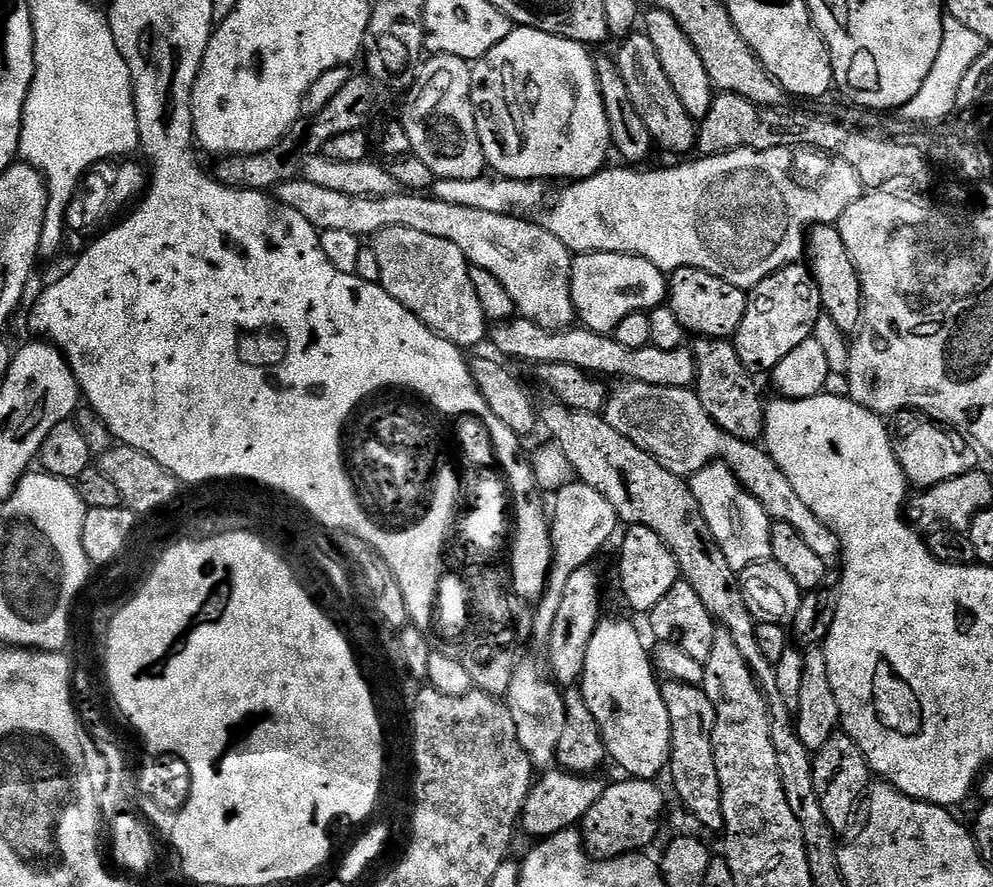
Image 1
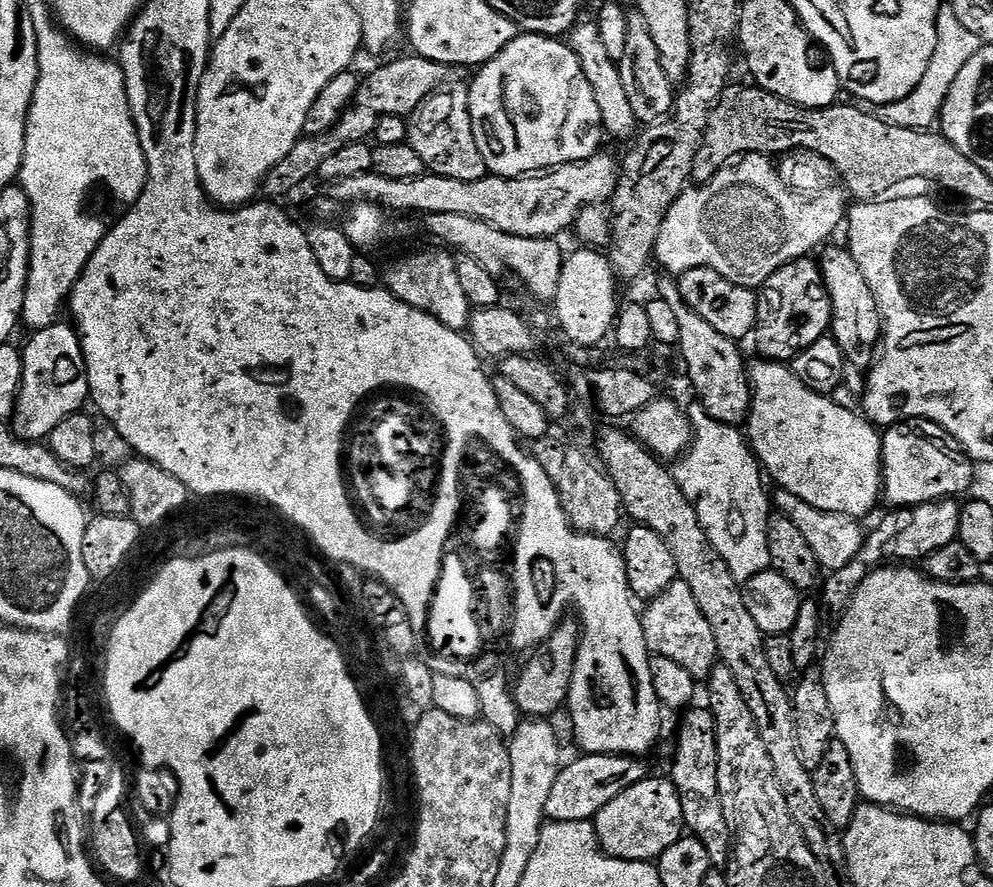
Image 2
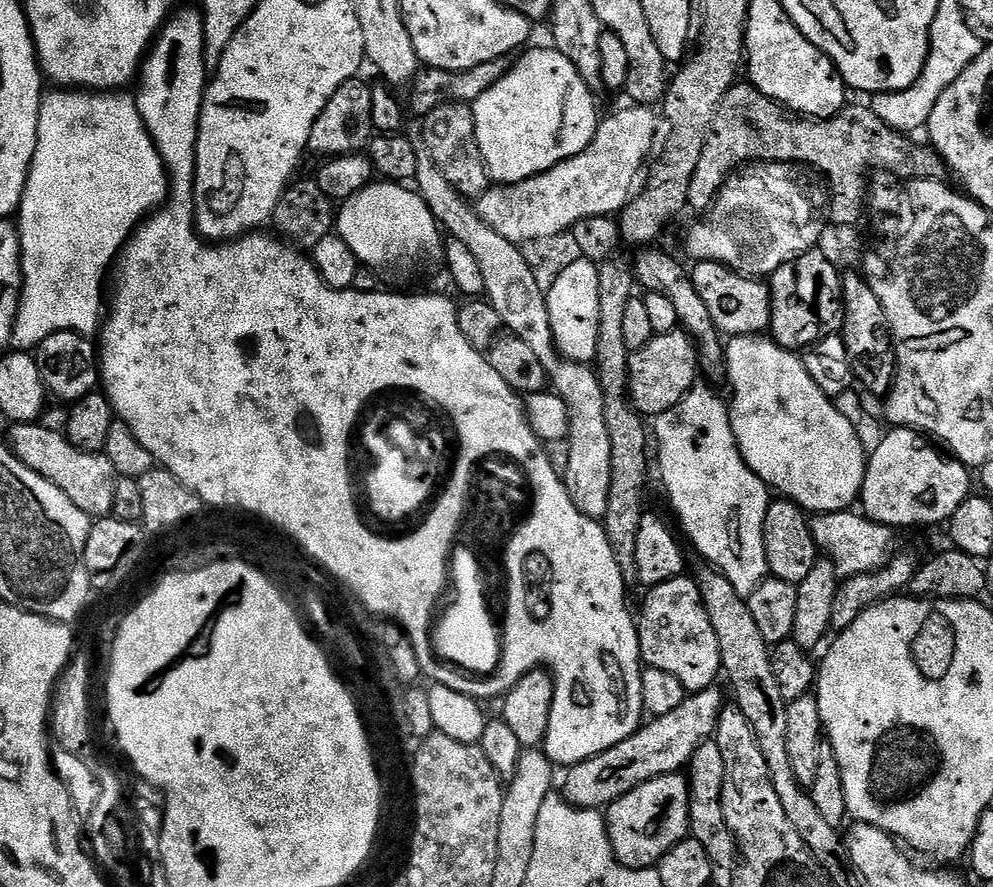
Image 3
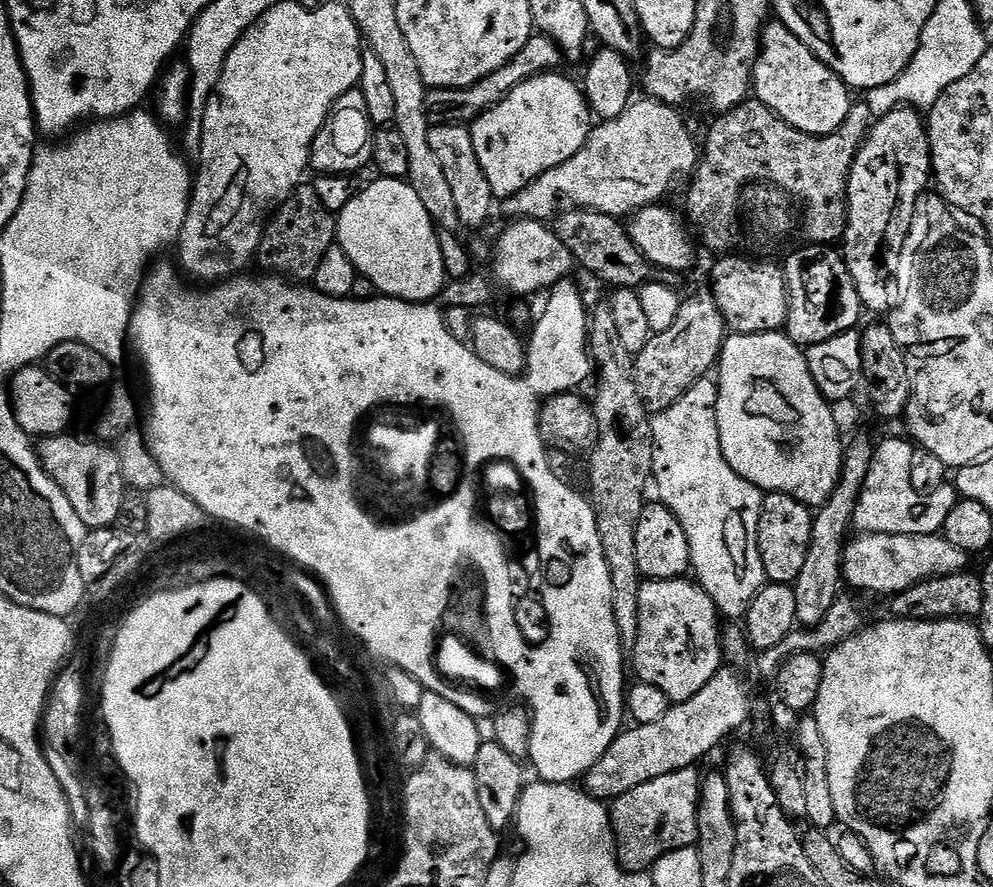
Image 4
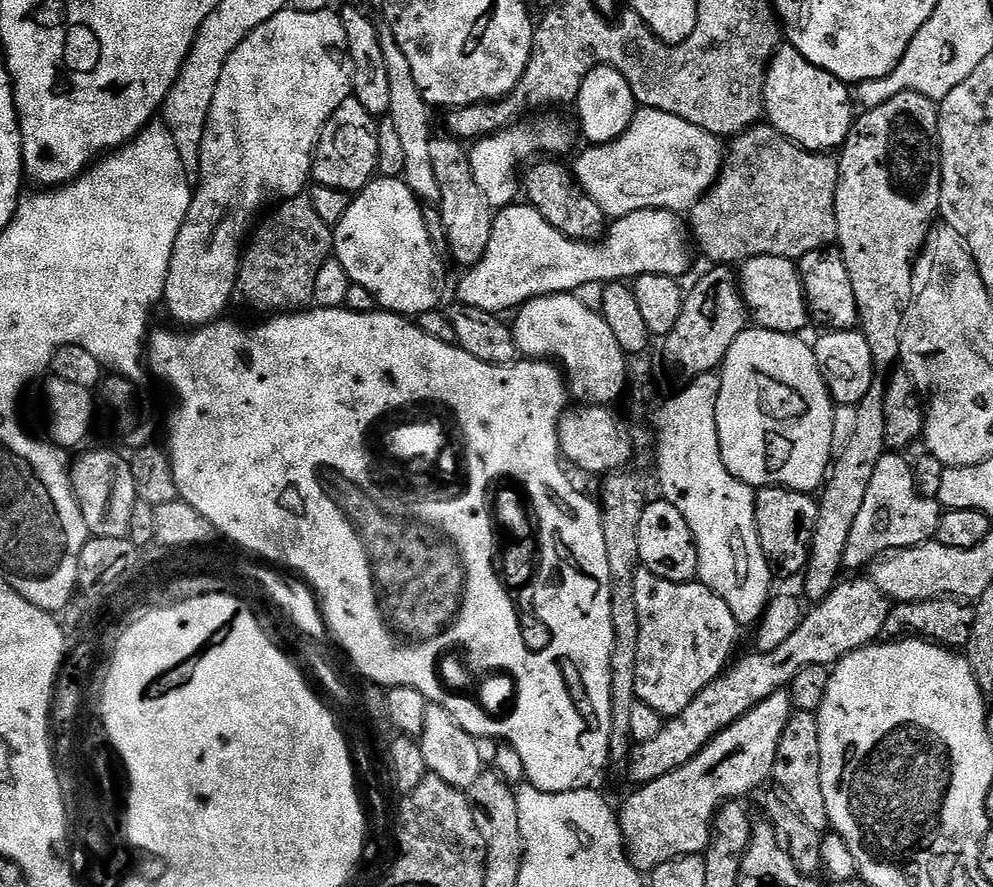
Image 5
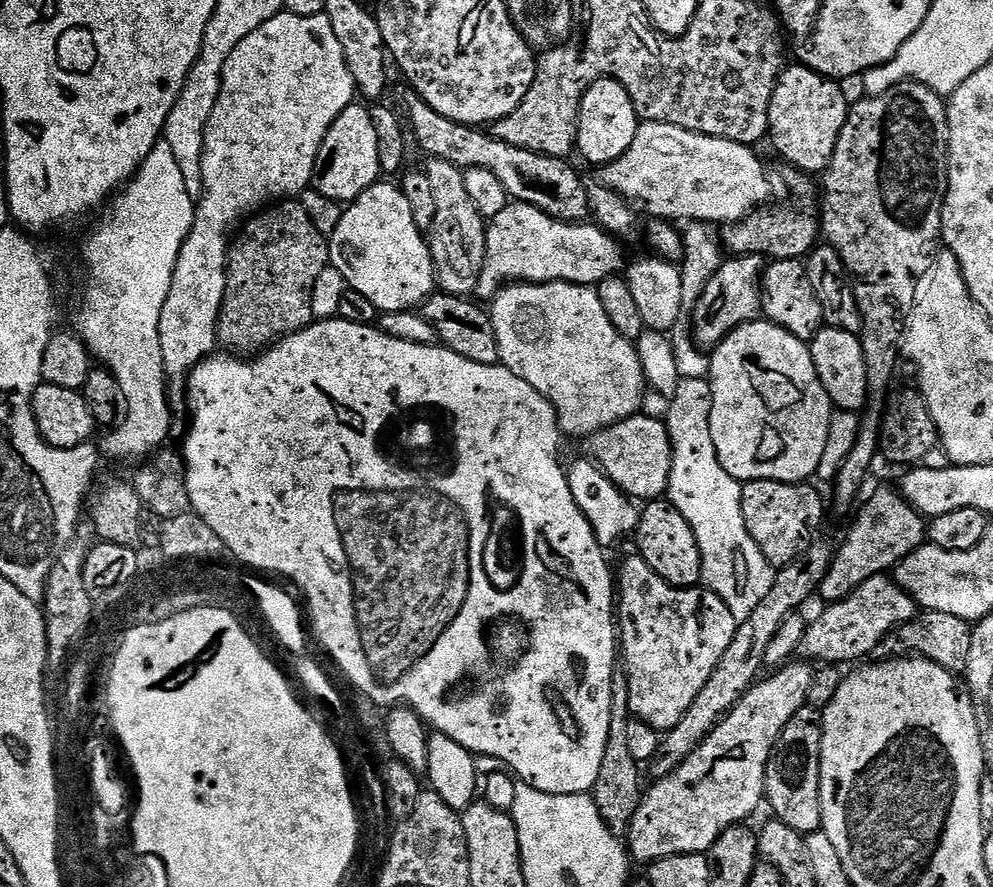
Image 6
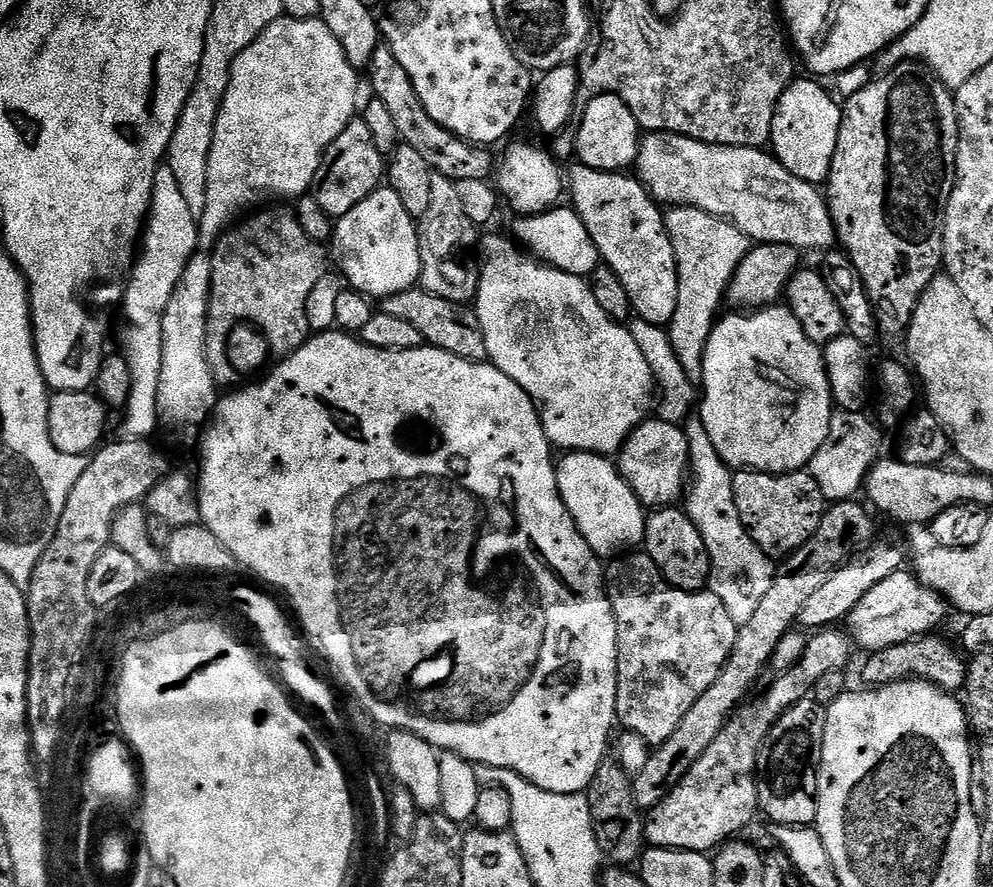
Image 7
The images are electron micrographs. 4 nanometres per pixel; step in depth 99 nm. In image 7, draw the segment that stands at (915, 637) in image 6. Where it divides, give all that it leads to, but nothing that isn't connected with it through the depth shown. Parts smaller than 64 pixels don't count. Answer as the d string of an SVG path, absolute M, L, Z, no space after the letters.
M940 634L919 636L917 640L902 642L898 646L890 646L881 652L871 653L867 657L860 676L865 685L879 686L881 684L896 684L899 680L929 680L944 692L956 694L961 691L968 677L968 665L965 657L960 657Z

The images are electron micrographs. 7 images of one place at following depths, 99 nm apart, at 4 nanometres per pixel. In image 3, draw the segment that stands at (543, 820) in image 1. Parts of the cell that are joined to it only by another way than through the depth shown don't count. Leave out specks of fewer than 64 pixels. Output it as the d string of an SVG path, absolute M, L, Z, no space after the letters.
M713 686L705 692L688 694L677 709L649 719L630 738L618 742L618 746L571 765L562 789L564 799L576 808L604 810L622 798L622 794L630 794L630 790L639 784L687 769L694 750L698 750L702 741L713 739L716 723L726 703L726 697L718 689Z

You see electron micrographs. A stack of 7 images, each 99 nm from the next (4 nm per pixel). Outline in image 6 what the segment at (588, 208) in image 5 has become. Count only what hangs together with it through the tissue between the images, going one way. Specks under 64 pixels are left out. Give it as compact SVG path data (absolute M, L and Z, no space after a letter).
M412 94L409 97L406 124L408 128L412 127L411 139L416 139L421 150L425 152L425 157L442 158L444 162L450 162L461 170L490 170L490 174L494 174L494 178L502 182L513 201L532 204L556 220L584 222L589 219L588 188L580 181L579 174L571 168L568 160L559 160L553 156L510 146L479 127L459 124L438 114L421 96Z

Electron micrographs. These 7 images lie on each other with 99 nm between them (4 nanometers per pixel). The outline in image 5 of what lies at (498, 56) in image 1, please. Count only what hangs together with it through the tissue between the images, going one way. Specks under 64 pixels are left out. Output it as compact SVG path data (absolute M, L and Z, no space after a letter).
M540 116L537 120L532 119L525 119L519 124L504 128L501 132L495 132L493 136L486 136L471 145L470 159L474 182L478 182L478 188L482 190L482 194L493 209L503 209L517 199L518 173L521 171L520 163L523 160L531 161L533 159L531 156L535 152L544 152L540 154L564 152L572 144L572 128L562 117Z

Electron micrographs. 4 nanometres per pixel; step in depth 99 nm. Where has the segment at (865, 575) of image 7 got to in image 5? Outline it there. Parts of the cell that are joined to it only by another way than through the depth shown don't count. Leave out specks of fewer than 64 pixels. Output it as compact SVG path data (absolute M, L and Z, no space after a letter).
M885 451L874 470L866 498L862 501L862 511L854 521L854 530L850 530L850 542L846 542L845 569L864 568L871 560L879 561L897 548L927 544L940 531L941 505L935 499L927 500L916 489L912 468L900 456L903 455L899 451Z

